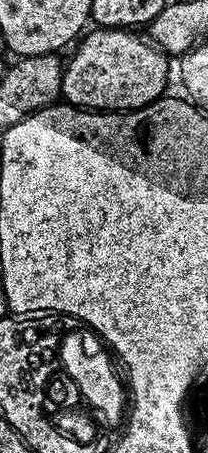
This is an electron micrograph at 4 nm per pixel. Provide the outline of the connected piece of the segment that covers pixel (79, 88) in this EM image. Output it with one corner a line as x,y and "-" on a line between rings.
129,29
91,31
76,44
77,52
70,57
69,63
67,59
61,72
60,98
68,106
79,107
86,111
137,111
140,107
145,107
166,94
165,86
169,83
171,59
160,47
144,38
141,40
137,33

